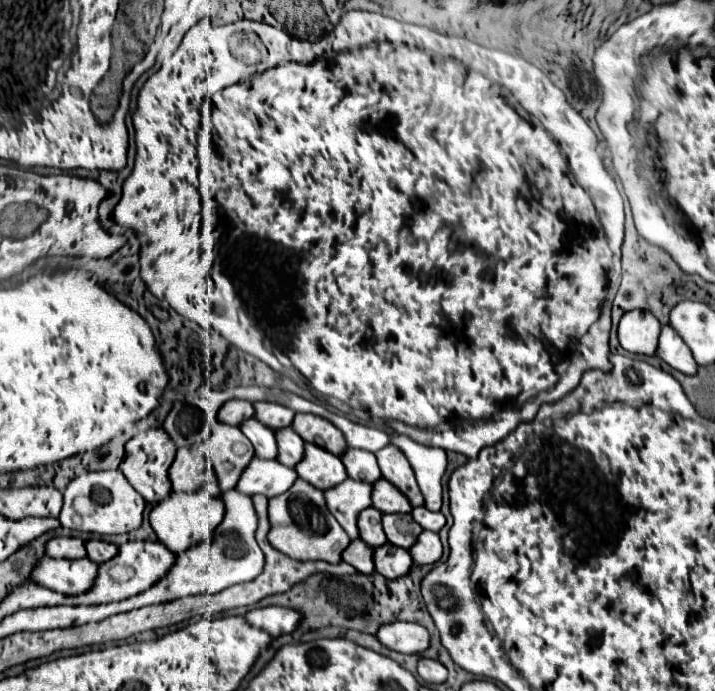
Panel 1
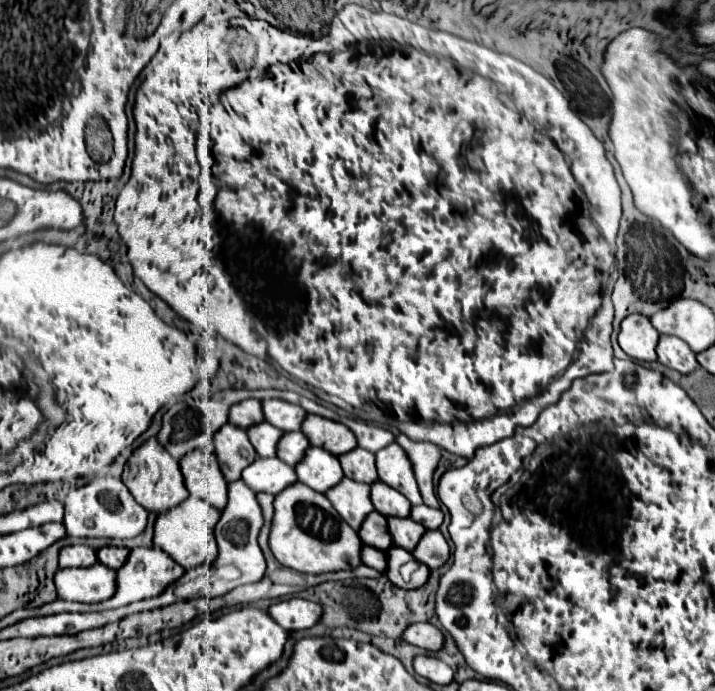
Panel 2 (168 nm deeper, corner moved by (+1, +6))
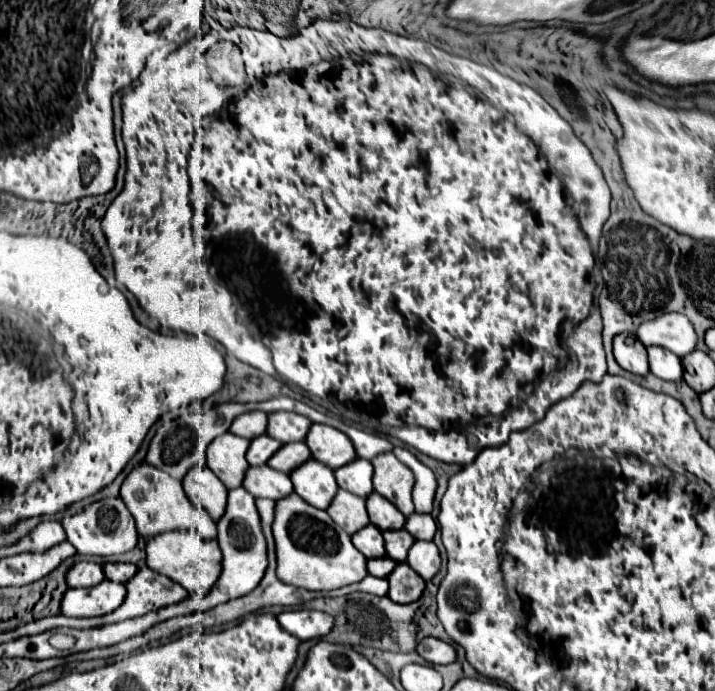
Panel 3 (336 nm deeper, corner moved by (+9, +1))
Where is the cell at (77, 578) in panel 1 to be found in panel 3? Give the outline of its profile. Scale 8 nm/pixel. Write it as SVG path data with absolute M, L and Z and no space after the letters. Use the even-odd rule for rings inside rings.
M104 579L94 587L68 589L62 597L62 613L68 617L96 617L114 611L126 595L122 583Z

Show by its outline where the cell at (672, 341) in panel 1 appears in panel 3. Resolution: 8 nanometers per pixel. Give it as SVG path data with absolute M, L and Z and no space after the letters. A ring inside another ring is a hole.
M648 347L648 359L650 359L650 373L654 373L658 379L664 381L678 381L682 379L684 367L682 359L674 353L670 353L664 347Z

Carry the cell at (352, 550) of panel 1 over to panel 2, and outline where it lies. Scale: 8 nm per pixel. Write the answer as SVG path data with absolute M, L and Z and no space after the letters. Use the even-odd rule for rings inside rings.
M364 546L362 548L362 560L366 566L382 572L386 570L386 552L378 550L378 548L370 548L370 546Z

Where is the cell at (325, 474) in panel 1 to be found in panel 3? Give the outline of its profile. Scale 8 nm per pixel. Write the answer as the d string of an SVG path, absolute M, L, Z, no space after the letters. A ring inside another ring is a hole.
M316 459L296 467L290 473L290 479L294 483L294 491L318 509L326 509L338 491L334 471Z

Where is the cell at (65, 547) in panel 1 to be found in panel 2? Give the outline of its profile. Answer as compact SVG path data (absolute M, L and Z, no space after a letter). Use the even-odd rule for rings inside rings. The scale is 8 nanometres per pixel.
M66 546L60 550L60 568L88 568L94 564L98 564L98 556L90 546Z

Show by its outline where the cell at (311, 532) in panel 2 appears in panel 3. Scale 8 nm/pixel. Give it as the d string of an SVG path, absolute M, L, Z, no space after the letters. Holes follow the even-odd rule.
M296 493L276 501L272 531L278 555L276 575L282 583L310 591L330 591L358 583L368 575L366 557L352 545L350 535L338 527L326 511L312 507Z

